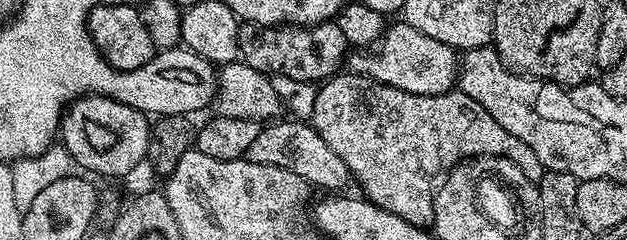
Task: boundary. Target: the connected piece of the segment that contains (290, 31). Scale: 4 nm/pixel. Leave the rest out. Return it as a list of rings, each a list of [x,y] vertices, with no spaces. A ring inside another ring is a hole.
[[[335,20],[311,27],[251,23],[241,24],[240,27],[239,60],[254,67],[254,71],[272,77],[287,75],[290,79],[323,83],[345,68],[349,53],[346,35],[342,35],[342,27]]]

